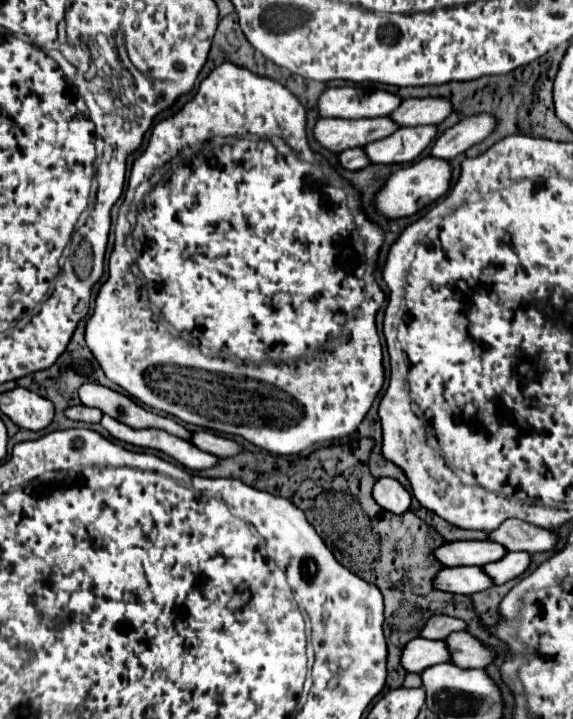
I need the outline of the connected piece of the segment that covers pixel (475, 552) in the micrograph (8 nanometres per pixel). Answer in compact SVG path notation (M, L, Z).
M490 539L486 541L454 541L444 543L434 551L436 559L444 567L458 567L458 565L478 565L484 567L488 563L500 561L508 549L504 549L500 543L494 543Z

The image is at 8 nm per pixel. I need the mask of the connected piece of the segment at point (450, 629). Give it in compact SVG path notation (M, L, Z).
M434 615L420 631L420 635L426 639L446 639L450 633L464 631L464 629L466 629L466 623L462 619L456 619L450 615Z

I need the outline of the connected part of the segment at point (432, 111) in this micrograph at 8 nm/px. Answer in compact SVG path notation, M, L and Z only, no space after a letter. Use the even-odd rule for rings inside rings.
M412 97L406 99L392 115L402 127L412 127L412 125L438 125L442 123L450 113L452 113L452 103L448 99L440 97Z

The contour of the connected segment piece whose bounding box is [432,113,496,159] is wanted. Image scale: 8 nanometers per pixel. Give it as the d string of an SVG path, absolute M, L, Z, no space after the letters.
M488 113L470 115L470 117L462 119L460 123L456 123L454 127L450 127L448 131L444 131L436 139L436 143L432 147L432 155L440 157L440 159L454 159L456 155L464 153L472 145L478 145L486 137L490 137L494 127L496 127L494 115L488 115Z

